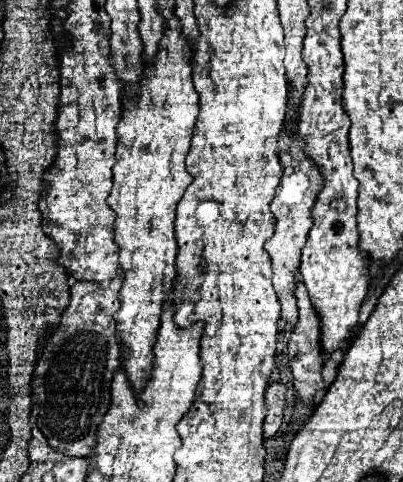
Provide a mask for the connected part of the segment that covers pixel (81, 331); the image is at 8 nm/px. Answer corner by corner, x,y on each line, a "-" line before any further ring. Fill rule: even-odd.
121,272
107,288
99,288
95,282
85,280
71,282
71,304
63,312
61,324
49,338
33,372
33,404
39,408
35,424
45,434
49,446
65,456
91,456
97,444
97,428
111,404
111,380
119,366
113,314
121,306
121,282

